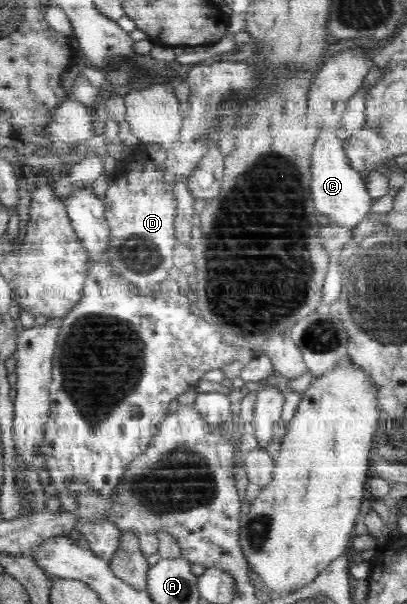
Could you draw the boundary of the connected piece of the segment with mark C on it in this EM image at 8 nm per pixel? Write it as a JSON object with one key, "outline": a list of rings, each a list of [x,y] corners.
{"outline":[[[328,130],[322,131],[313,145],[311,156],[311,195],[327,220],[327,224],[353,230],[371,212],[373,199],[365,187],[364,174],[348,162],[347,151],[342,151],[342,141]]]}

